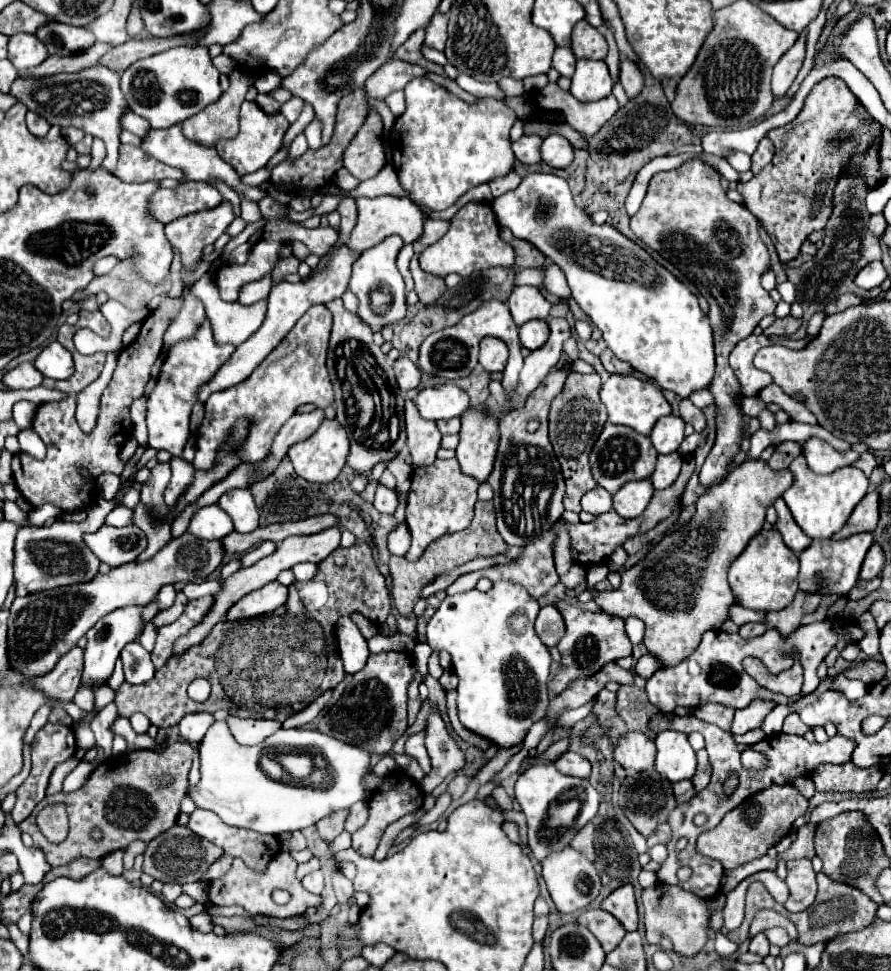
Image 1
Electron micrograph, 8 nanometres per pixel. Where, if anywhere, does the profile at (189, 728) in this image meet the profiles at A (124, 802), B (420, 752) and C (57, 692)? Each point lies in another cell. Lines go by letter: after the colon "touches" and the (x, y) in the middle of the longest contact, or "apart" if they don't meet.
A: touches (188, 742)
B: apart
C: apart

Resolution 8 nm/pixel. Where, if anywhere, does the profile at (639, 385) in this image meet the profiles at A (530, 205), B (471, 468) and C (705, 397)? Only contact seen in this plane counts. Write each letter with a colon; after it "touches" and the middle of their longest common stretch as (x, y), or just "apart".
A: touches (650, 380)
B: apart
C: apart

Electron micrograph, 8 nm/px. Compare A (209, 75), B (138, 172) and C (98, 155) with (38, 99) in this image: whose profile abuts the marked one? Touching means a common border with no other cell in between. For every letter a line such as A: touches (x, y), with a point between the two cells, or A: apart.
A: touches (124, 97)
B: touches (117, 157)
C: touches (104, 146)

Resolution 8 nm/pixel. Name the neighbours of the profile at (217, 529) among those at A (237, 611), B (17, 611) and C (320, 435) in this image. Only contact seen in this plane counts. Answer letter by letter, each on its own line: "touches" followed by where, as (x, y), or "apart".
A: apart
B: touches (202, 538)
C: apart

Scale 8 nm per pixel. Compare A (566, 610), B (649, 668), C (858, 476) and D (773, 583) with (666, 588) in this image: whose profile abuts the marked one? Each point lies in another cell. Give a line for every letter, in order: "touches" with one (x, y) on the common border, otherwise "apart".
A: touches (611, 614)
B: touches (656, 656)
C: touches (791, 482)
D: touches (732, 562)

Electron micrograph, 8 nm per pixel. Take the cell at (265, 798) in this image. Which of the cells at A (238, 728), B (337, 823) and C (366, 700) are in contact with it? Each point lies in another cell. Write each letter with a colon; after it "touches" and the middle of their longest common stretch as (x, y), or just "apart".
A: touches (245, 744)
B: touches (331, 814)
C: touches (344, 741)

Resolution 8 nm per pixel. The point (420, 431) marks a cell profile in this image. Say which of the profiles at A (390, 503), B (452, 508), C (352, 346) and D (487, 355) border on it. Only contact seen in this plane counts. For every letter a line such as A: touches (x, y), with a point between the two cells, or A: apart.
A: apart
B: touches (426, 465)
C: touches (404, 423)
D: apart

